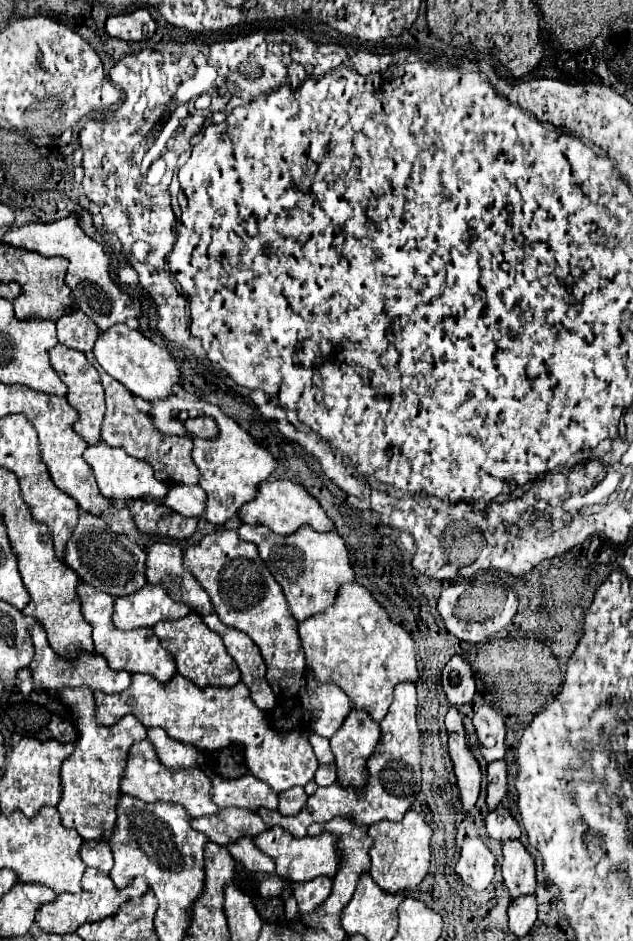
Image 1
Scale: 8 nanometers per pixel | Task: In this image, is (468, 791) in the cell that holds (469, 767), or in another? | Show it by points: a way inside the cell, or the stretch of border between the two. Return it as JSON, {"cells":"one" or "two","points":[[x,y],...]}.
{"cells":"one","points":[[468,779]]}

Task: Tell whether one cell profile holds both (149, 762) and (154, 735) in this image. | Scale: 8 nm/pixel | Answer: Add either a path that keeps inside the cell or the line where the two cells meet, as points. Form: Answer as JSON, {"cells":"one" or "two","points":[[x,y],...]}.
{"cells":"two","points":[[147,739],[155,746],[155,751],[165,767],[172,770],[189,767],[205,769]]}

